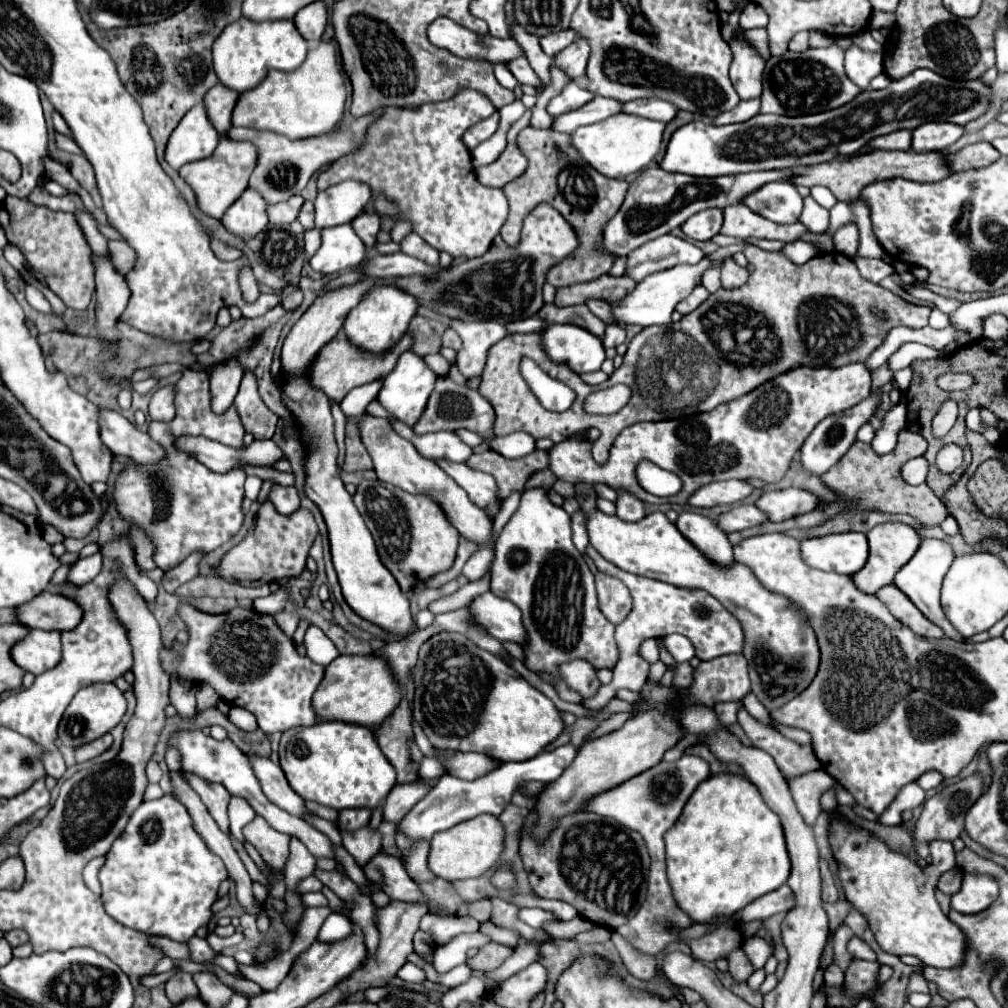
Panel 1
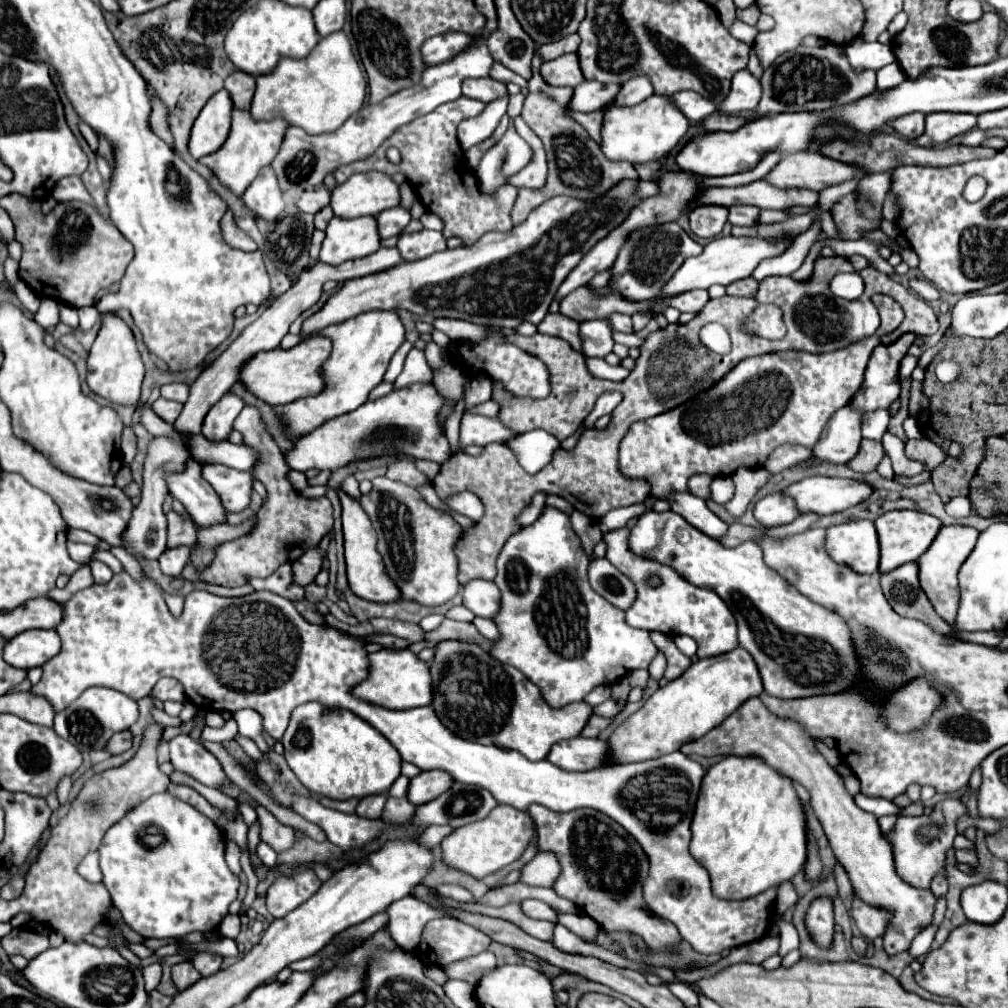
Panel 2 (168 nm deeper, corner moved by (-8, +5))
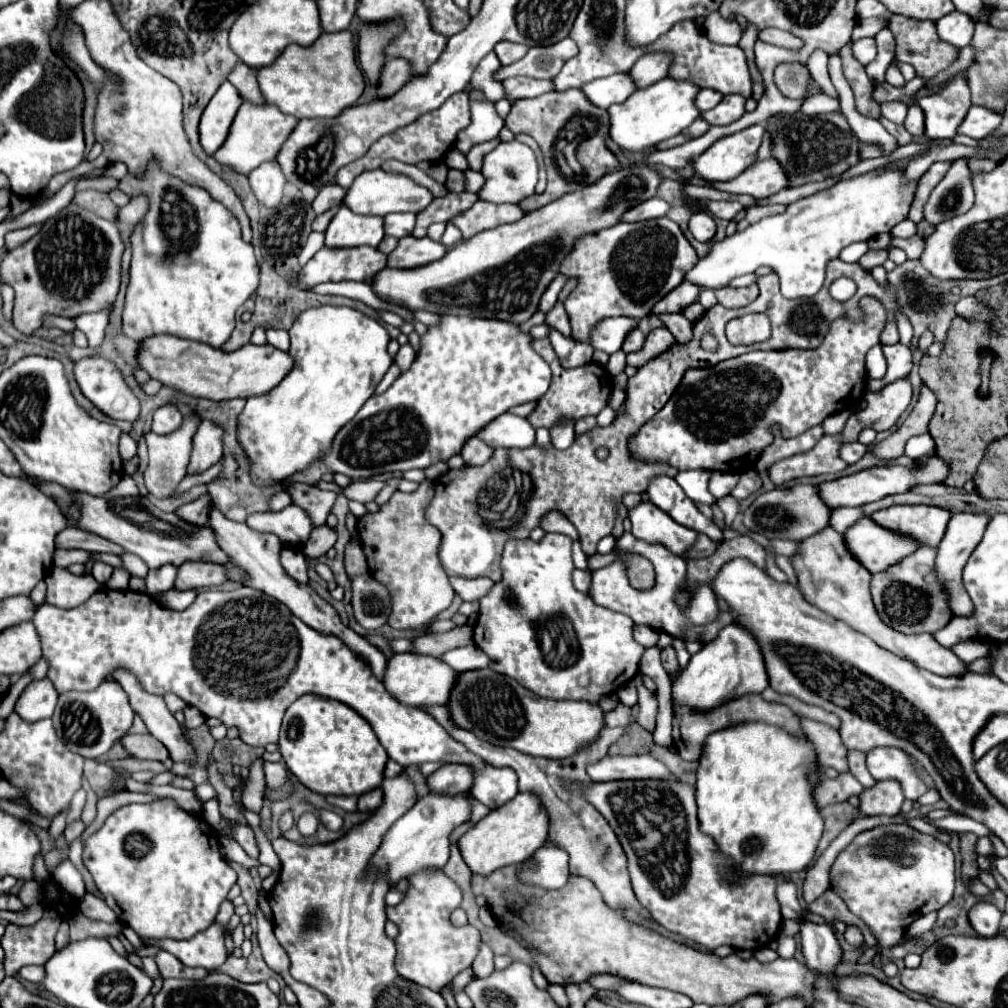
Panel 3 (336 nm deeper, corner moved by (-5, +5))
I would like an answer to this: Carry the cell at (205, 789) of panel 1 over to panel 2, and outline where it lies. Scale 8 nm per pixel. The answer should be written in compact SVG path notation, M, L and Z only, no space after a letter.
M183 734L175 736L169 742L169 748L171 748L171 764L177 772L183 772L215 790L227 790L235 786L225 776L219 760L201 744L193 742L189 736Z

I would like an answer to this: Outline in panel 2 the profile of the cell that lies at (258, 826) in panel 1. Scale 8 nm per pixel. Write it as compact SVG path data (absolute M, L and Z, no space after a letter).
M257 808L257 822L261 826L261 840L269 844L277 854L287 852L295 844L295 830L291 826L281 824L267 808Z

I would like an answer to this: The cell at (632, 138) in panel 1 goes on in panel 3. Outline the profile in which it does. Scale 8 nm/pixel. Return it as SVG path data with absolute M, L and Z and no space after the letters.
M662 78L648 88L636 90L626 102L608 108L612 140L624 150L652 150L658 142L686 130L700 116L700 110L694 104L698 92L700 88L694 82L676 78Z

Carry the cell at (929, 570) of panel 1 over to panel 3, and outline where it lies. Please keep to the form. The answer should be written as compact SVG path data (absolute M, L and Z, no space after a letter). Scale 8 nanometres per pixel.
M958 512L950 518L948 522L948 528L946 528L946 534L942 538L942 542L938 544L938 558L936 558L936 572L938 572L938 578L944 582L944 586L950 590L950 608L956 616L970 616L974 614L974 604L970 600L970 596L966 594L964 590L964 584L962 584L962 568L964 564L968 562L972 550L978 546L978 542L982 540L982 534L986 530L990 522L990 516L984 514L984 512L978 512L978 514L972 514L972 512Z

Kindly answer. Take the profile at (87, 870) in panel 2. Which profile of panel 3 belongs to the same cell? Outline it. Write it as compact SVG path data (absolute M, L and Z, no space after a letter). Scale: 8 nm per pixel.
M64 860L62 864L58 864L52 872L52 878L62 886L64 892L68 892L74 900L82 900L82 896L86 894L84 890L84 880L80 876L80 872L74 868L74 864L70 860Z

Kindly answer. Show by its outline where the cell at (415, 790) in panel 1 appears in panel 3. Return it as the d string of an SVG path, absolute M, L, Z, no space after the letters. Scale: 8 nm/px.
M446 764L428 776L428 786L438 794L458 794L462 790L470 790L474 784L474 770L466 764Z

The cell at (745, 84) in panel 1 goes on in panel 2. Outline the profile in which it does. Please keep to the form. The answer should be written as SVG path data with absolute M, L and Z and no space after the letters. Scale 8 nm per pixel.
M747 68L739 70L733 76L733 86L729 92L729 98L721 104L721 112L727 114L741 114L741 112L753 112L761 100L761 82L755 78Z

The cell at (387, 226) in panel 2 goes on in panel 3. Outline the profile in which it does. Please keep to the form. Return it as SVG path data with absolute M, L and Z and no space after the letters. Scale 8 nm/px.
M390 214L384 218L384 226L386 226L386 236L394 236L394 238L404 238L410 236L414 230L414 214Z

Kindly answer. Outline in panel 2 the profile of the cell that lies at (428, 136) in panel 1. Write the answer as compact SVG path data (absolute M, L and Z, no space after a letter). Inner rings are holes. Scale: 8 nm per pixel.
M467 96L441 104L431 114L419 116L419 118L411 120L409 124L397 128L393 132L393 136L387 138L373 156L369 156L365 160L357 160L347 166L341 166L339 170L333 172L333 176L341 184L349 176L353 176L357 172L369 172L369 170L377 170L377 172L383 172L389 176L393 176L397 172L403 174L407 178L407 182L413 186L413 190L417 192L425 210L437 214L443 220L443 224L445 224L443 236L445 238L457 236L463 240L465 246L473 246L487 232L509 232L513 228L511 208L513 208L513 202L517 196L517 188L505 184L505 186L499 186L493 194L485 194L477 182L475 170L467 162L465 150L459 146L459 140L457 140L459 122L465 118L479 116L485 110L485 106L487 106L485 102L471 100ZM391 146L395 146L401 152L399 164L389 162L389 158L385 154L387 148L391 148Z

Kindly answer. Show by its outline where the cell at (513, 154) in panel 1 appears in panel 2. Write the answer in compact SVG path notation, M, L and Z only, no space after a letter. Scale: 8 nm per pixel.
M521 118L515 120L515 128L517 128L519 136L531 146L533 158L528 165L509 178L509 184L517 186L517 188L523 188L523 186L525 188L541 188L545 184L545 176L548 174L547 158L545 150L543 150L543 144Z

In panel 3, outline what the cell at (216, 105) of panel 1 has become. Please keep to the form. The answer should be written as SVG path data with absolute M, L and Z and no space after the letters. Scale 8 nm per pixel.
M238 62L236 68L230 72L228 80L238 88L240 96L248 102L254 102L254 104L262 104L264 102L264 96L258 88L258 82L256 82L256 70L246 66L244 62Z

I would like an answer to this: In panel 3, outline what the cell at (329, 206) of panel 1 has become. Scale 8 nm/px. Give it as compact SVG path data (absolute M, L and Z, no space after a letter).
M372 170L372 172L362 172L354 180L354 184L348 188L344 204L350 206L350 210L354 210L356 214L386 216L386 214L392 214L392 212L412 212L412 214L418 214L432 200L434 200L432 192L428 188L416 184L412 178L408 178L404 174L384 172L384 170Z

